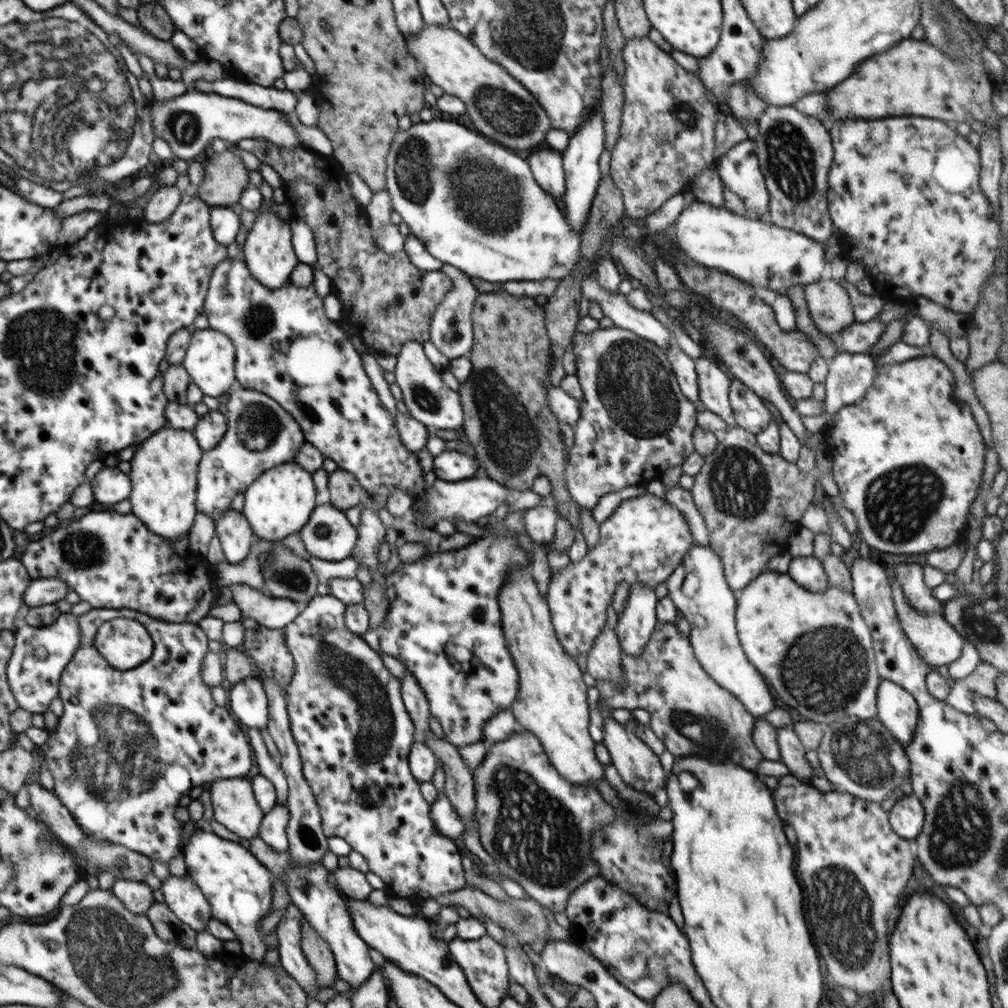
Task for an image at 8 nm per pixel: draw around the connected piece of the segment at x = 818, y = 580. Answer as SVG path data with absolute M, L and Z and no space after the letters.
M814 556L793 557L787 574L798 585L810 592L825 592L828 588L829 580L822 563Z

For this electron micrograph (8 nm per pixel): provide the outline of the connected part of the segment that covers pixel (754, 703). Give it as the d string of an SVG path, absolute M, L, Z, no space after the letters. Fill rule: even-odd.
M690 547L682 563L666 580L666 586L667 596L678 609L680 617L690 624L690 644L696 660L700 661L708 676L722 688L732 692L736 698L740 698L740 702L756 720L774 710L774 698L768 690L768 684L764 682L760 672L748 662L740 646L734 620L737 602L733 590L726 583L720 556L708 547Z

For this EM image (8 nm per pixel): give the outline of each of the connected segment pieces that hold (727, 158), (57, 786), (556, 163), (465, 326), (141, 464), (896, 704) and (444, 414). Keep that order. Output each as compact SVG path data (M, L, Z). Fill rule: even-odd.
M744 140L722 155L716 161L716 167L723 184L744 201L746 216L758 220L769 214L770 196L754 152L755 143Z
M93 608L86 612L80 618L80 629L82 629L82 646L71 662L67 664L66 671L63 673L62 683L59 688L59 699L63 704L63 713L58 718L58 724L53 730L48 730L48 739L40 746L43 750L46 766L51 771L54 779L54 790L56 796L59 797L63 804L71 811L71 816L75 818L76 824L93 839L111 842L112 844L122 845L130 850L139 852L147 856L151 860L158 860L162 864L168 865L183 845L182 822L176 822L174 812L179 806L178 800L184 794L206 782L212 783L220 778L236 778L244 776L250 768L252 768L252 745L246 735L246 731L234 715L230 712L228 706L220 707L216 705L212 695L211 688L204 684L200 669L202 669L202 659L206 656L208 649L208 637L199 625L186 622L164 622L159 619L150 617L147 613L140 613L134 610L124 609L120 612L116 609L96 609ZM118 617L130 618L136 620L146 627L149 635L153 640L153 653L147 662L143 662L140 666L129 669L128 671L120 671L110 666L104 657L98 652L94 646L94 637L98 632L98 628L110 620Z
M552 148L542 149L530 155L528 164L541 190L548 192L554 200L564 198L566 185L562 153Z
M443 263L441 271L452 281L452 290L449 290L438 303L436 310L432 315L432 322L429 326L430 342L449 359L460 358L460 356L468 356L471 352L473 340L473 322L471 314L474 308L479 292L474 287L465 272L451 264Z
M168 426L155 431L135 449L127 474L132 485L128 497L132 505L131 512L154 534L182 544L197 513L197 474L203 450L192 431Z
M881 680L877 690L876 719L904 747L913 741L918 724L916 699L890 680Z
M415 341L406 342L396 355L396 360L394 388L398 398L405 402L408 412L428 428L440 430L461 428L464 424L464 411L459 393L444 384L440 377L441 372L434 369L424 355L423 346Z

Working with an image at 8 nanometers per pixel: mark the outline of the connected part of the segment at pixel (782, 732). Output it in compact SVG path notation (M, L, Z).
M793 723L778 728L778 744L781 761L789 768L790 774L803 782L810 781L814 775L806 758L808 749L794 732Z

